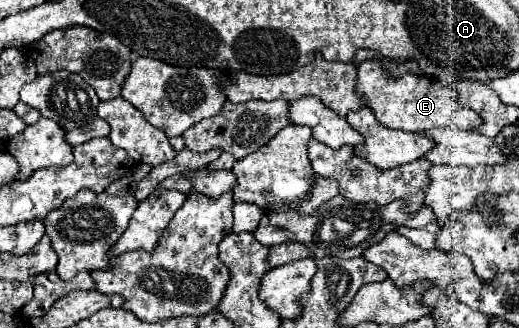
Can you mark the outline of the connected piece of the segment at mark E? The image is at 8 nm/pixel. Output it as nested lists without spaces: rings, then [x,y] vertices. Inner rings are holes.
[[[366,60],[358,66],[356,92],[364,98],[366,106],[376,114],[376,120],[386,128],[398,128],[404,132],[422,132],[440,126],[458,126],[458,128],[470,126],[470,122],[466,122],[468,114],[464,114],[458,104],[456,92],[452,92],[444,82],[414,74],[406,74],[398,80],[392,80],[386,72],[382,72],[380,64],[374,60]]]

